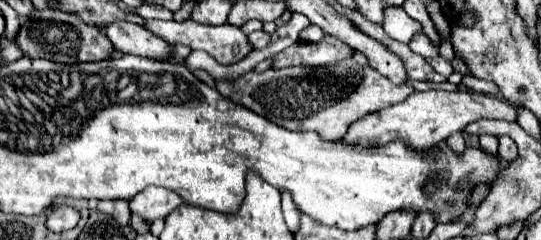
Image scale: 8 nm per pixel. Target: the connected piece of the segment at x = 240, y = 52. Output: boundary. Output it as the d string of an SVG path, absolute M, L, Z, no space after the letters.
M148 19L146 21L146 27L158 35L160 39L164 39L168 45L176 45L176 43L182 43L190 49L200 49L200 51L206 51L208 55L212 55L218 63L222 65L232 65L232 63L238 63L240 59L244 59L252 47L246 39L246 35L242 33L240 27L232 27L230 23L224 23L224 25L200 25L200 23L194 23L194 21L184 21L184 23L178 23L178 21L158 21L158 19Z

